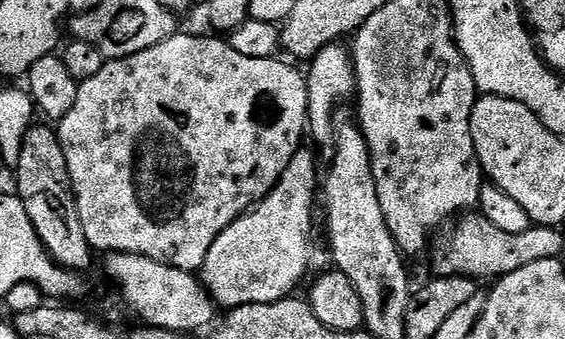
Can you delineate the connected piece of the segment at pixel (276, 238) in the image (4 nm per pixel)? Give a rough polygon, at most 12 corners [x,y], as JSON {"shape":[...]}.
{"shape":[[306,149],[212,242],[215,305],[285,300],[310,258],[318,160]]}

